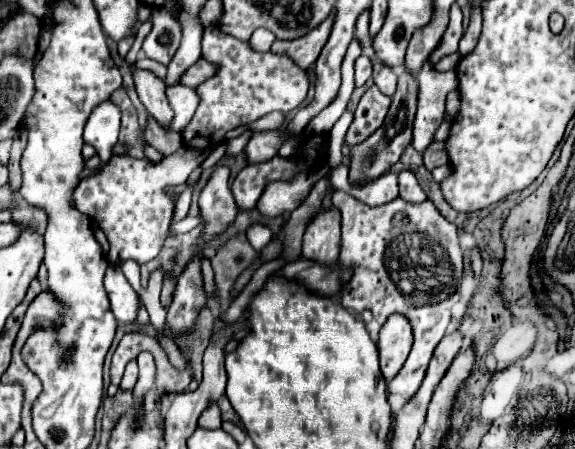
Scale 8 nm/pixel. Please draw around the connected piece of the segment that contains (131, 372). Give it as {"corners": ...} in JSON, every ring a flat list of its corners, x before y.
{"corners":[[130,362,124,376,122,376,122,382,120,382,120,388,122,390,132,390,136,386,136,380,138,380,138,364,136,362]]}

